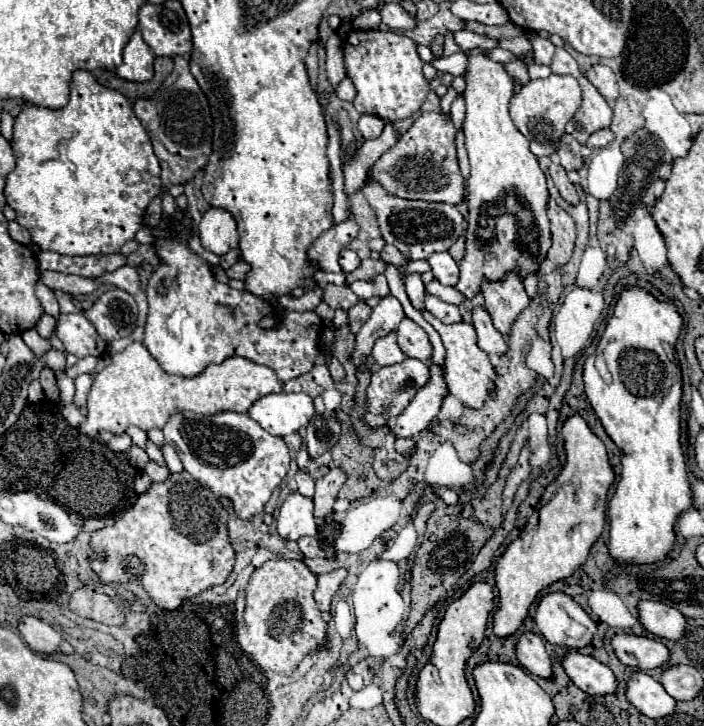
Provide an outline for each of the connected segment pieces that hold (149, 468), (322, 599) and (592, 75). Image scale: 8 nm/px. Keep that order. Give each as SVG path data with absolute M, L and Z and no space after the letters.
M148 462L146 464L146 468L144 468L144 472L154 480L154 482L162 482L168 474L170 474L170 470L166 468L166 466L160 466L160 464L156 464L156 462Z
M338 568L338 570L332 570L332 572L326 572L326 574L318 574L318 588L314 592L314 600L318 602L318 608L322 612L328 612L330 610L330 602L340 586L340 582L346 578L346 570L344 568Z
M592 64L590 70L586 72L588 80L600 90L600 94L612 102L618 98L618 84L616 84L616 76L612 72L612 68L604 66L604 64Z

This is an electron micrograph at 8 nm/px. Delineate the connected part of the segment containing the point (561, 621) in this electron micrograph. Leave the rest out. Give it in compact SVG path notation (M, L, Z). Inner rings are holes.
M550 592L542 596L534 620L542 636L550 644L558 644L566 648L582 648L590 644L592 636L596 634L596 622L570 596L562 592ZM572 622L586 626L586 632L580 638L568 636L568 628Z

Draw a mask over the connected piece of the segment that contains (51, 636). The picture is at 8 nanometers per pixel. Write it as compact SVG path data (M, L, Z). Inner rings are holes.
M22 616L18 622L18 630L20 630L22 638L26 640L26 644L34 652L42 652L42 654L56 652L60 640L62 640L62 636L58 636L58 632L50 624L42 622L36 616Z

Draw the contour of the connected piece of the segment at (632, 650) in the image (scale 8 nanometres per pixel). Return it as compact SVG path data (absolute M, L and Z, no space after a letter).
M616 634L612 638L612 648L618 660L632 668L650 670L668 662L668 648L654 638L634 636L634 634Z

